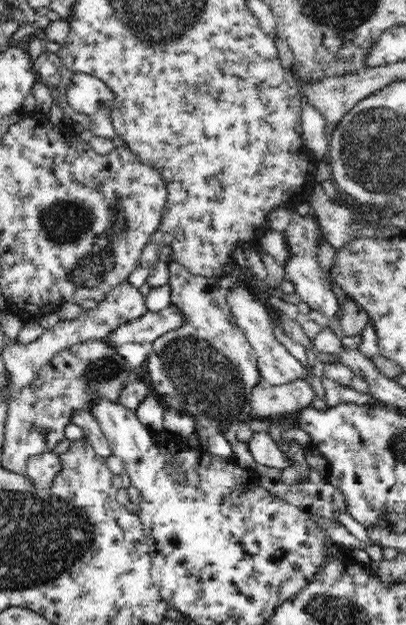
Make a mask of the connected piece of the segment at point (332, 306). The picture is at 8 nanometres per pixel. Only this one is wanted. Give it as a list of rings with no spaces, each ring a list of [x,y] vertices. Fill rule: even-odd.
[[[293,210],[290,212],[292,214],[291,221],[285,231],[283,231],[285,240],[289,242],[289,248],[291,248],[291,257],[283,265],[285,270],[284,279],[294,284],[294,299],[296,301],[307,303],[309,307],[323,313],[325,317],[341,317],[342,307],[339,306],[339,301],[335,293],[331,290],[332,284],[326,278],[326,273],[322,270],[316,258],[317,243],[320,243],[323,239],[318,221],[312,214],[302,217]]]

